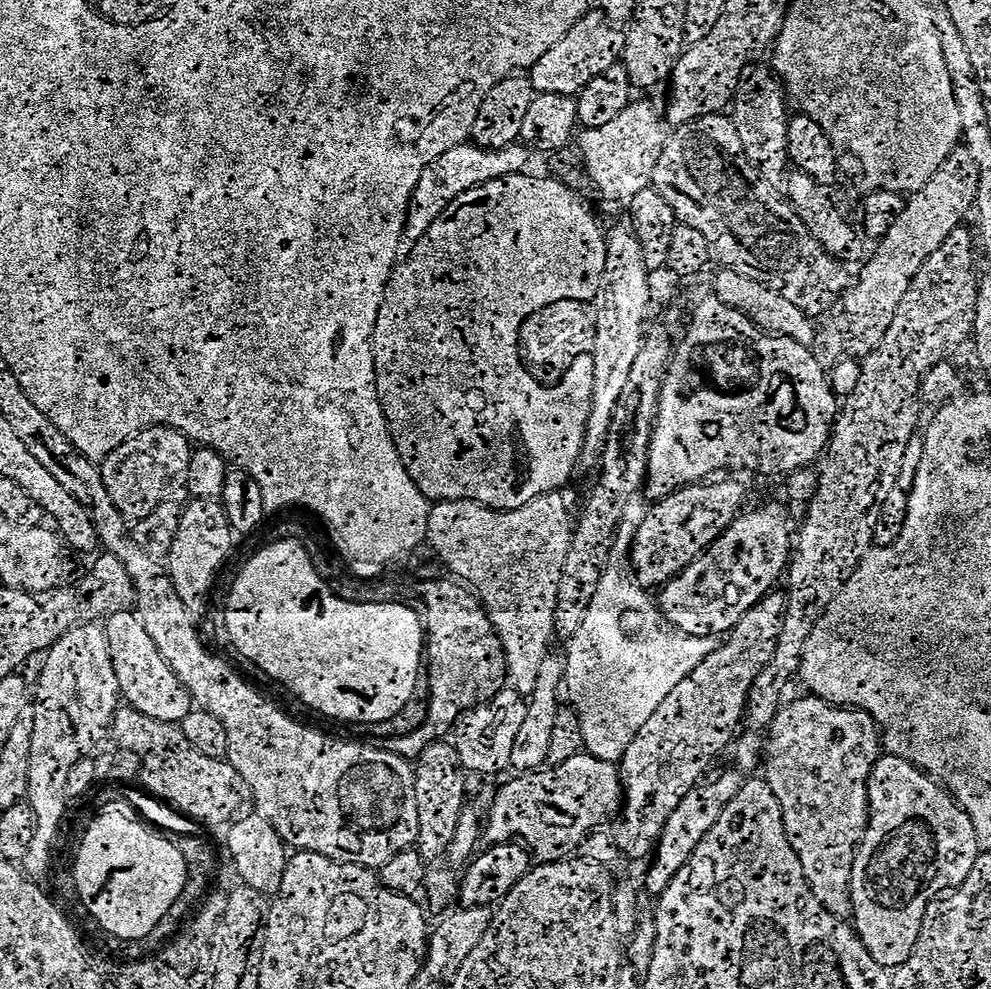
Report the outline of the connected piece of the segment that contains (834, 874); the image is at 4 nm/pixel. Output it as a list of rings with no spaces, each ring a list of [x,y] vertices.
[[[819,698],[811,699],[781,708],[766,736],[766,759],[762,772],[782,806],[784,829],[790,846],[800,859],[808,887],[829,912],[840,914],[843,908],[845,911],[845,901],[850,896],[856,857],[868,834],[868,783],[882,755],[882,732],[870,714],[857,712],[854,708],[837,708]]]

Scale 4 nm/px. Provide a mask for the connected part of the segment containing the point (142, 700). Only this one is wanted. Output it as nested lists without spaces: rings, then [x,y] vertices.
[[[132,624],[124,632],[124,638],[122,637],[122,668],[126,673],[123,677],[123,695],[131,707],[136,708],[144,715],[149,715],[150,718],[158,719],[160,722],[177,725],[184,722],[184,719],[191,714],[192,708],[194,709],[192,696],[175,676],[174,670],[171,669],[163,652],[160,651],[157,637],[152,637],[140,624]]]

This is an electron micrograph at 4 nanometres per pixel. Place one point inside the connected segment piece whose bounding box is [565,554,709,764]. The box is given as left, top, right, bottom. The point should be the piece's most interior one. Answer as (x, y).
(633, 663)

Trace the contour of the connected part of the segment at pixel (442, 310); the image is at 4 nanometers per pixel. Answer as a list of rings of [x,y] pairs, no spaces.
[[[498,180],[484,184],[449,205],[427,236],[412,248],[412,257],[408,261],[405,259],[392,273],[392,280],[388,284],[388,297],[380,301],[378,322],[372,335],[378,398],[384,416],[388,419],[388,431],[392,433],[394,446],[410,478],[430,502],[469,500],[484,508],[491,508],[493,512],[516,511],[531,504],[539,496],[569,487],[568,479],[575,474],[576,463],[579,462],[584,448],[586,449],[588,421],[592,418],[592,362],[580,364],[575,375],[571,375],[563,387],[554,384],[554,380],[546,382],[546,372],[538,372],[538,364],[528,364],[528,328],[532,324],[542,326],[542,322],[554,314],[552,310],[538,310],[538,314],[528,312],[536,312],[536,308],[552,304],[552,300],[576,300],[576,296],[592,296],[596,280],[606,280],[606,273],[609,271],[607,250],[601,243],[596,224],[593,223],[597,213],[588,209],[587,202],[580,195],[579,191],[572,191],[555,180]]]

